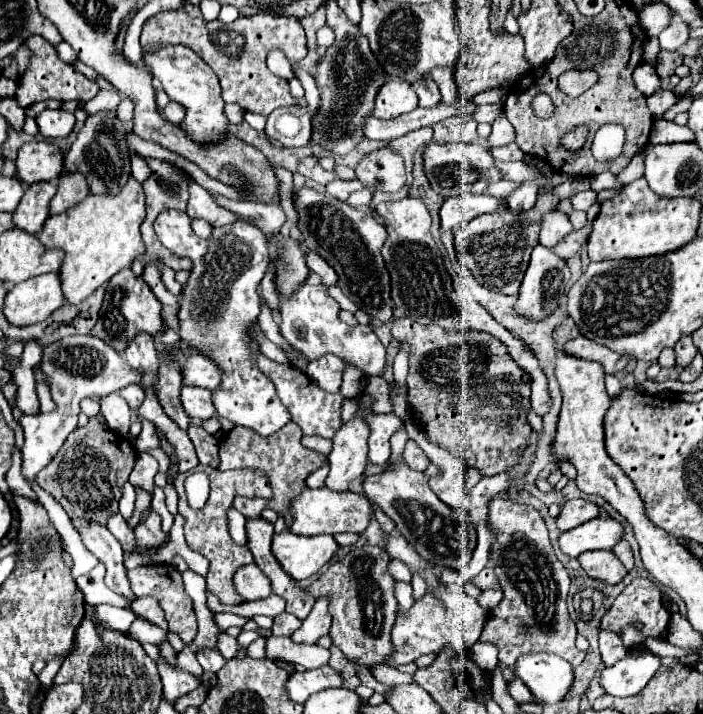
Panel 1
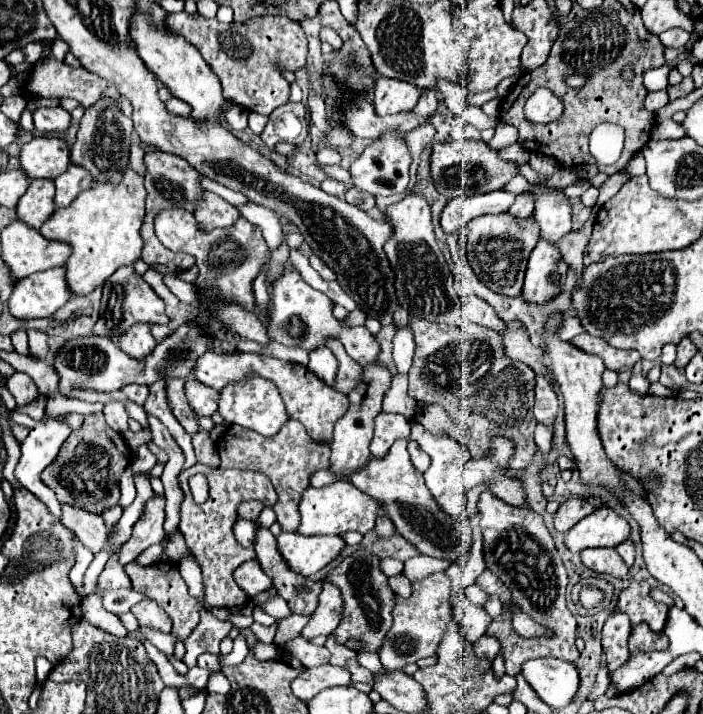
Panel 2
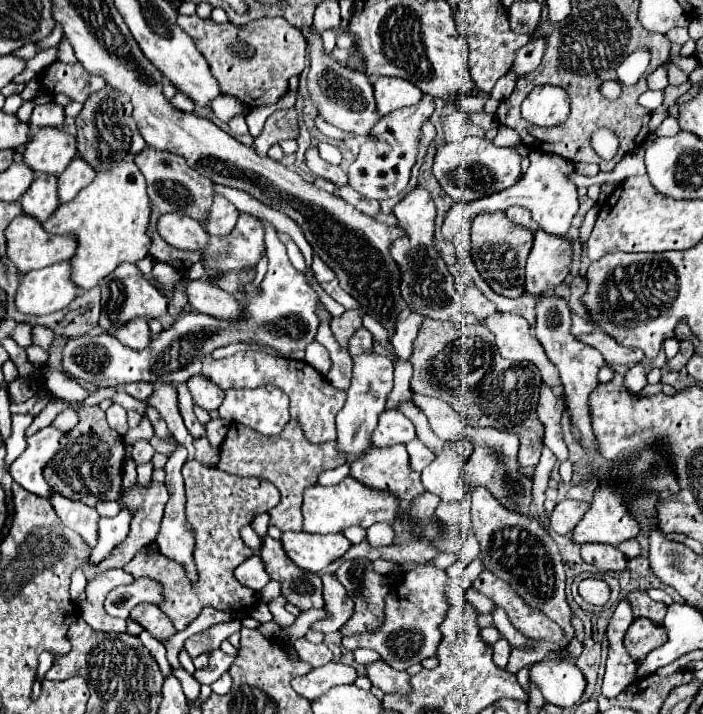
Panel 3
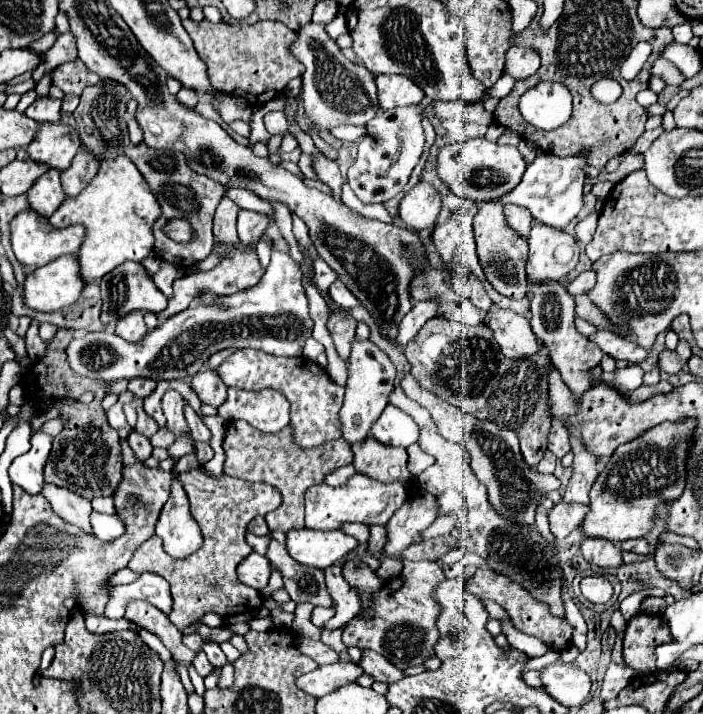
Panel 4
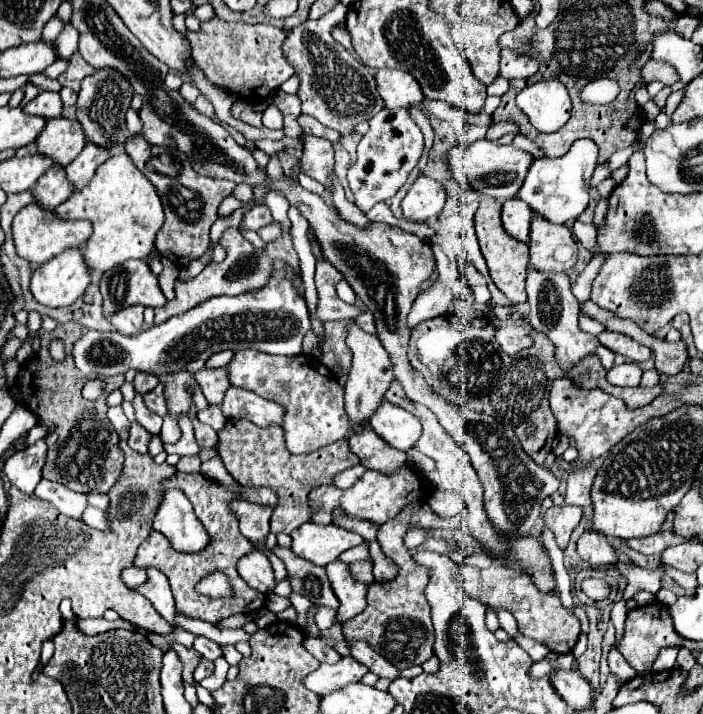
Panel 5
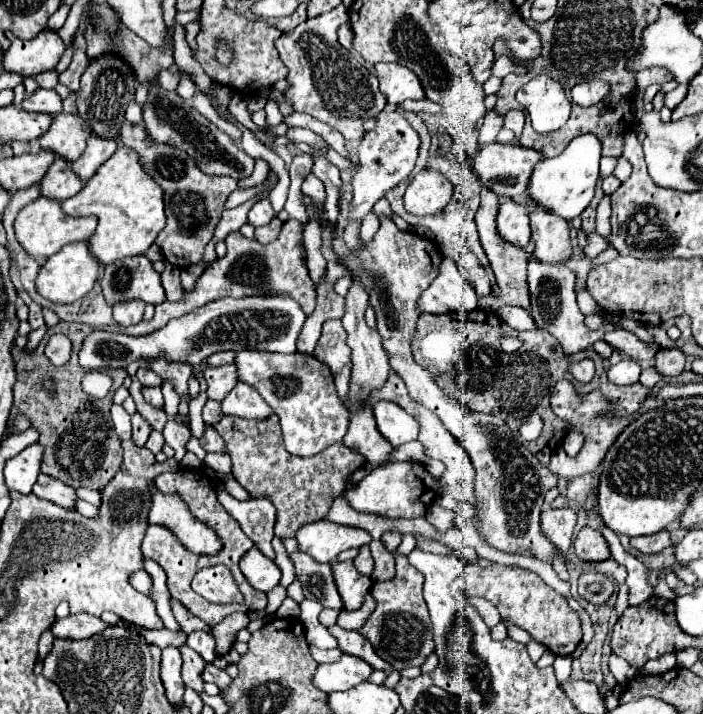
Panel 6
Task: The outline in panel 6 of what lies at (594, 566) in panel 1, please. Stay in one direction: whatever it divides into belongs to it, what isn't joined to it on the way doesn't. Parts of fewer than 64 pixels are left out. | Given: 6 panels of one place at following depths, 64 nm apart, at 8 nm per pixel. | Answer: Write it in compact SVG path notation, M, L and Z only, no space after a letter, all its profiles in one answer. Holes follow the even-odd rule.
M584 526L578 532L574 540L574 550L576 550L576 556L586 562L600 562L610 558L610 550L604 536L598 530L592 530L588 526Z

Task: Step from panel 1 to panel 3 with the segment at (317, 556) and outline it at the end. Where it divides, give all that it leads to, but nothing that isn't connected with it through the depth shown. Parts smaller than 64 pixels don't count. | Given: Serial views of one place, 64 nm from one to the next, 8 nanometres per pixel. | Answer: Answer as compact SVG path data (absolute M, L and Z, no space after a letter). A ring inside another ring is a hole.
M284 532L282 546L288 558L302 570L320 572L340 556L344 556L352 542L344 534L316 536L308 532Z

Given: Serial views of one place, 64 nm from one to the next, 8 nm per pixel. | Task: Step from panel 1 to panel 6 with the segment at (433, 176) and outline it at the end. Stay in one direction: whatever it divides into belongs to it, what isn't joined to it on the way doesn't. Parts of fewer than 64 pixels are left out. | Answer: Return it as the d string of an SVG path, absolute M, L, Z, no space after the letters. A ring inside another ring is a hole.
M492 142L492 144L484 144L474 158L468 160L468 164L472 166L472 170L476 172L476 176L480 178L480 182L488 188L492 188L492 192L500 194L500 196L520 196L526 192L528 182L532 178L532 172L536 168L536 164L544 160L544 154L540 150L534 148L524 148L524 146L516 146L516 144L500 144L500 142Z

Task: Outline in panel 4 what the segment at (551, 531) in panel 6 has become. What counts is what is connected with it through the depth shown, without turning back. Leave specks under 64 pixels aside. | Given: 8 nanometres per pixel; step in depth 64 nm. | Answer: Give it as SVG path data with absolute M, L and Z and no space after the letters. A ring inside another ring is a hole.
M566 502L556 504L548 514L552 534L558 540L564 540L576 526L582 524L586 512L588 512L588 506L584 504L566 504Z

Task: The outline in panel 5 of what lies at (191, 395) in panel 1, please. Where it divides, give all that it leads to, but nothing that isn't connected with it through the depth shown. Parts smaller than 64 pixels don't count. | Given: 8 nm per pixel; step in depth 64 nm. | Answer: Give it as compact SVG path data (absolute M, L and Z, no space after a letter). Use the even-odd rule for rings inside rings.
M202 368L194 374L194 380L202 386L202 392L210 404L222 404L226 390L230 388L226 368Z

